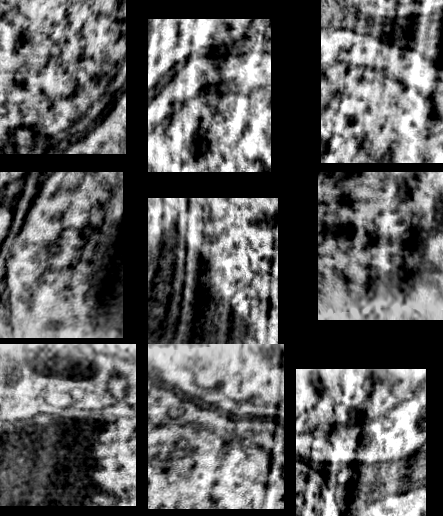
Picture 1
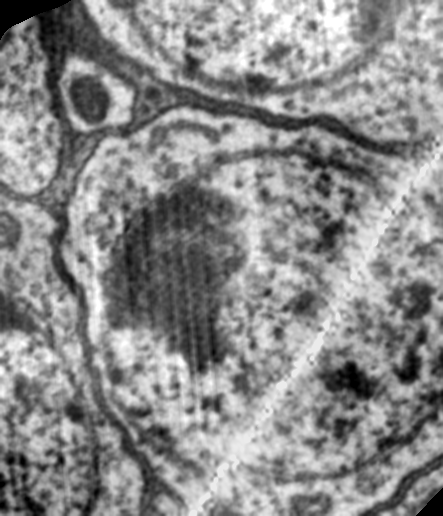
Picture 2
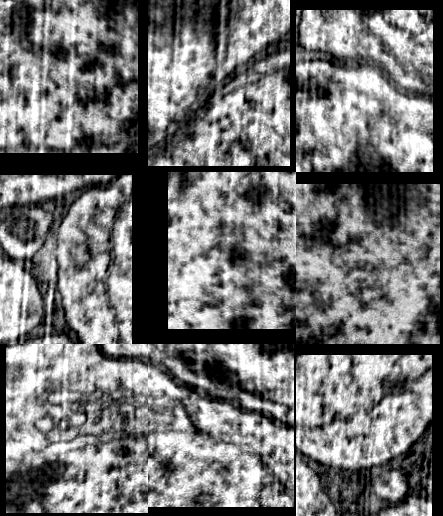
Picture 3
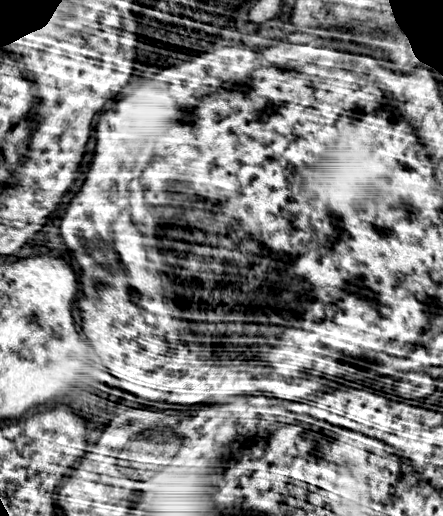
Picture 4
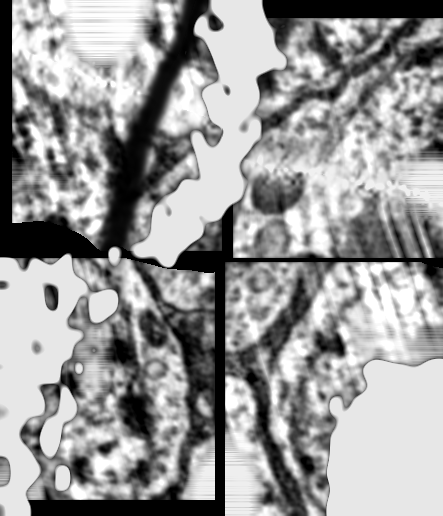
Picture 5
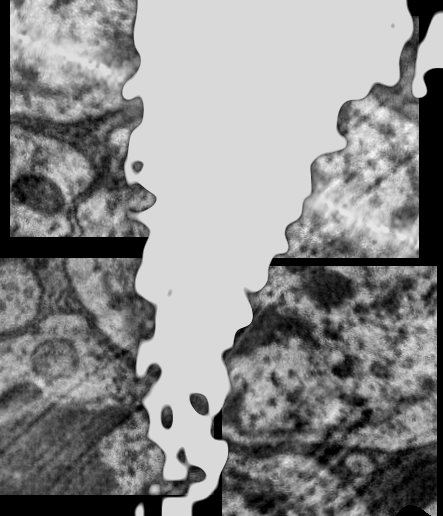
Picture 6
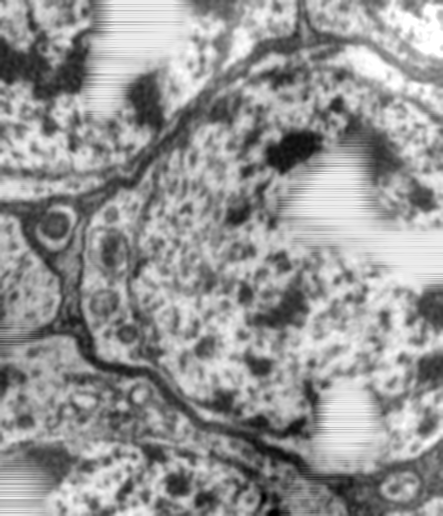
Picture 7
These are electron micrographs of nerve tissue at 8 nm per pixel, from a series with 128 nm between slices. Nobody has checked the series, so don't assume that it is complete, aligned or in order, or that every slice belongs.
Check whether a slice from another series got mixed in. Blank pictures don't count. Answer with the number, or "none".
none

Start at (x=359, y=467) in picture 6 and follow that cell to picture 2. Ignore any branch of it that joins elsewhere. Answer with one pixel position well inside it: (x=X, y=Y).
(x=163, y=503)

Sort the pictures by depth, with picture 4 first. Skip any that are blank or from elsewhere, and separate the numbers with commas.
4, 6, 2, 1, 5, 7, 3

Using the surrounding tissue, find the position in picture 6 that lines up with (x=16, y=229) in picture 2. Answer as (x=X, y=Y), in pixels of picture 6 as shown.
(x=57, y=345)

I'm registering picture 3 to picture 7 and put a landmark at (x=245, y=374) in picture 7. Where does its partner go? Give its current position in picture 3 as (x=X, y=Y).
(x=256, y=355)

